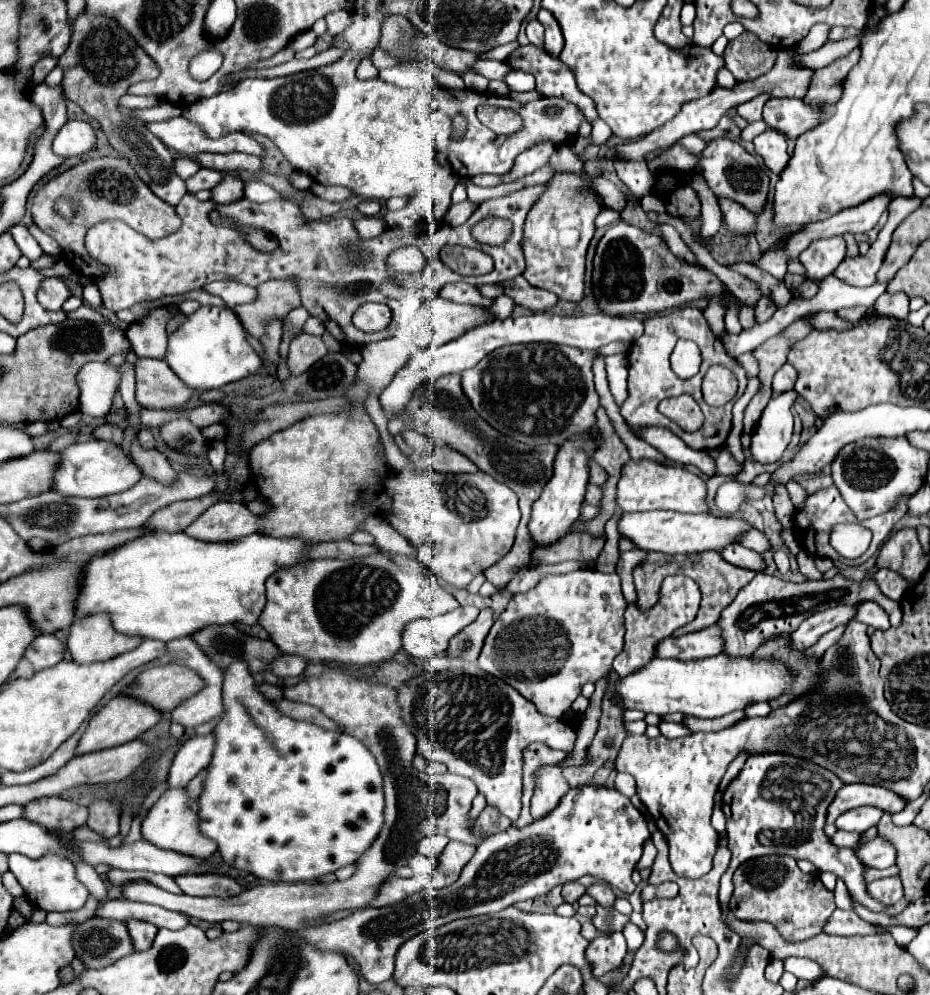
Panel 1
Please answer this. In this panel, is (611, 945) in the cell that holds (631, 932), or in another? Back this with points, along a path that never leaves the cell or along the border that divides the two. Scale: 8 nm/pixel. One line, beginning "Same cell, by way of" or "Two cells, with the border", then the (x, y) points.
Two cells, with the border (622, 932), (624, 934), (624, 939), (627, 942), (628, 954)

